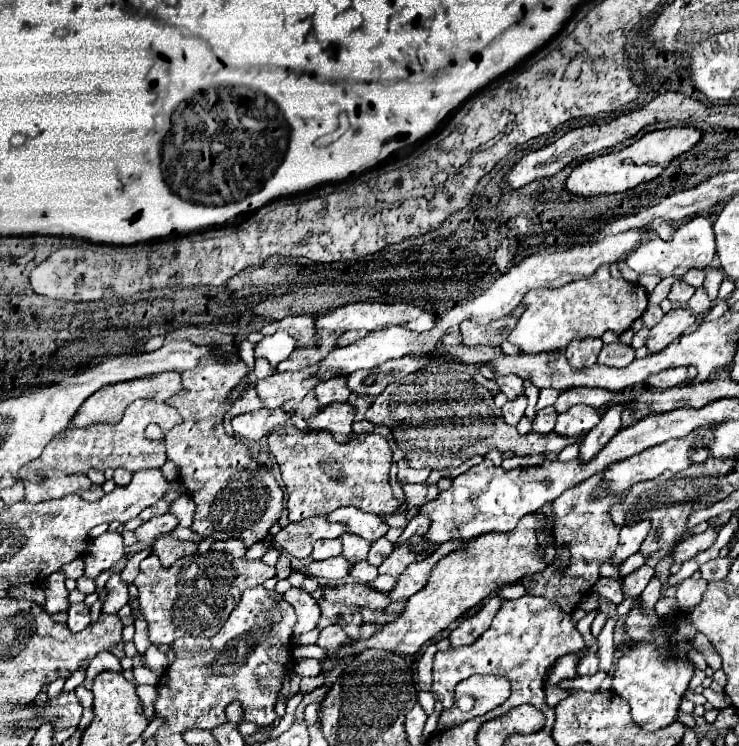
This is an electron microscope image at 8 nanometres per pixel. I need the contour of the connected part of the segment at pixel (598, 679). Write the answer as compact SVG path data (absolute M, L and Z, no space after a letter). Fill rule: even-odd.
M599 670L593 676L575 676L575 678L565 678L561 680L557 686L563 690L599 690L603 678L607 676L607 672Z

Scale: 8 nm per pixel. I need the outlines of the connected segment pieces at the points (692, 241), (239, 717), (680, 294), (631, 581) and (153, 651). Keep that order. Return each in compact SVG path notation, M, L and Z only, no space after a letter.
M695 216L683 226L679 226L671 240L659 240L651 238L641 248L633 250L627 258L629 268L633 268L639 274L659 274L661 278L667 278L671 274L679 276L691 268L705 268L711 264L715 256L715 234L713 234L713 222L709 216Z
M238 701L229 704L225 710L229 722L239 724L243 720L243 709Z
M675 282L675 284L671 286L669 300L683 304L683 302L687 302L687 300L693 296L693 292L695 292L693 286L689 286L689 284L685 284L685 282Z
M643 564L641 568L637 568L629 576L625 576L625 588L623 588L623 592L627 596L635 598L635 596L639 596L643 592L643 588L649 584L651 578L653 578L653 568L649 564Z
M149 646L149 648L141 654L141 662L143 662L145 668L149 668L149 670L153 670L153 672L157 672L157 674L165 672L167 666L169 666L167 656L165 656L157 646Z

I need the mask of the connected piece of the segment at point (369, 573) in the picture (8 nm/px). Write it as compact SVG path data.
M361 560L361 562L357 562L357 564L351 564L349 576L351 576L355 582L359 582L359 584L367 584L367 582L371 582L371 580L377 576L377 568L371 566L367 560Z

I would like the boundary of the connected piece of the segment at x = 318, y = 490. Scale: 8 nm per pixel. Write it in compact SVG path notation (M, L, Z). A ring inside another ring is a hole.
M289 428L287 434L273 432L267 436L267 444L283 474L291 522L323 516L339 506L355 506L369 514L387 514L402 504L393 497L389 486L391 448L377 432L353 434L347 444L339 444L327 430Z

